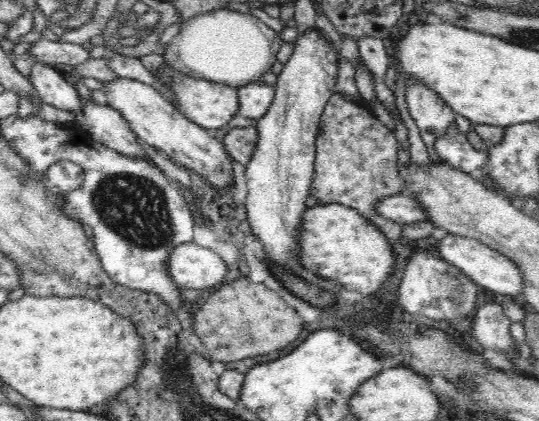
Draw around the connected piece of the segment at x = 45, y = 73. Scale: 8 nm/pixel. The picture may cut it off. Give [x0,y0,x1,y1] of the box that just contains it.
[27,62,83,116]

